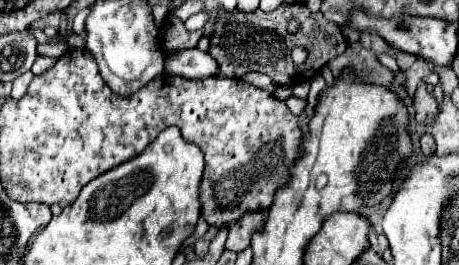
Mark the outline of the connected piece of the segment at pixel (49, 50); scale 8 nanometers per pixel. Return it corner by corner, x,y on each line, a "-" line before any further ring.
45,43
45,45
37,45
37,53
39,53
39,55
61,57
65,51
67,51
67,43
59,43
59,45
51,45
51,43

